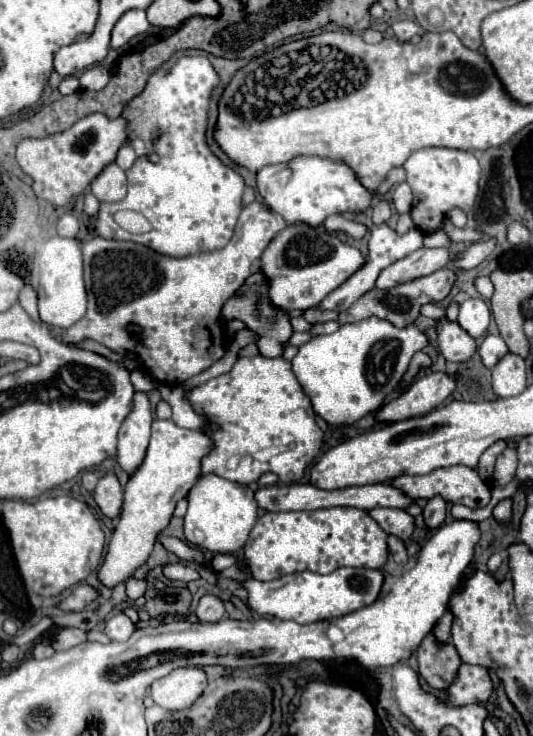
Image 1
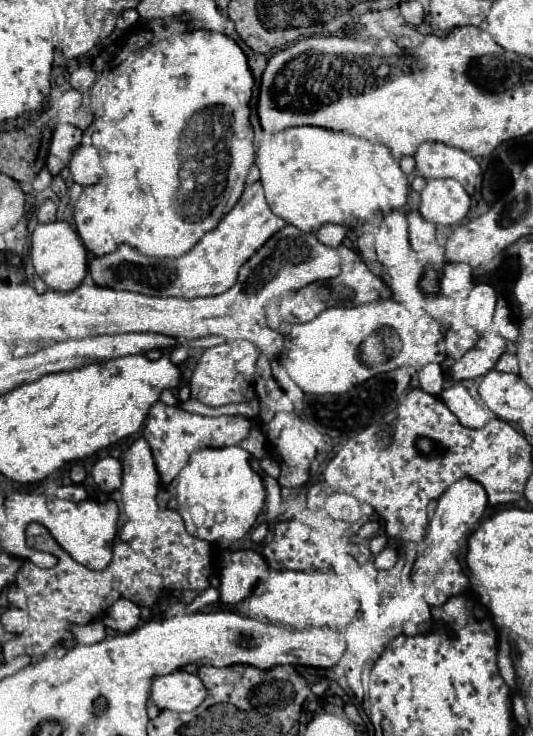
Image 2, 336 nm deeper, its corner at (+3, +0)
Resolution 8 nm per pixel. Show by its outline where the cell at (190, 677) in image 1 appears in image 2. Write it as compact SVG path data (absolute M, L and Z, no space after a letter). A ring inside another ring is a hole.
M176 670L166 676L158 676L152 682L150 692L154 704L158 708L174 710L174 712L190 712L198 708L206 696L206 688L196 674L186 670Z

